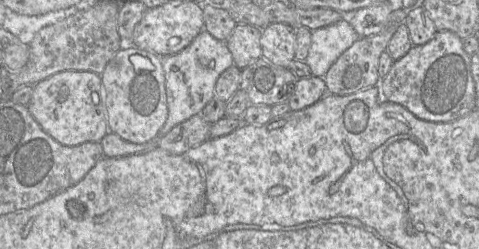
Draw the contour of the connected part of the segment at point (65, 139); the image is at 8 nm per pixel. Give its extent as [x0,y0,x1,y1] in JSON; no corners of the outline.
[27,70,108,145]

